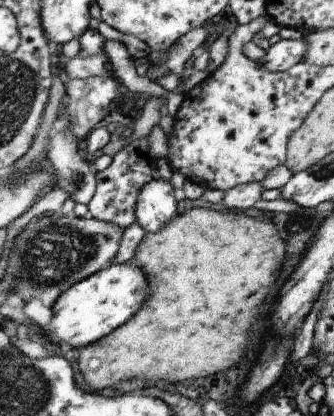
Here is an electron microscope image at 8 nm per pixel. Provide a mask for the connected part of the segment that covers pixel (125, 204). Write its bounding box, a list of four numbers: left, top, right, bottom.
[87,137,157,229]

